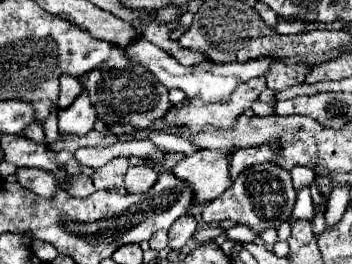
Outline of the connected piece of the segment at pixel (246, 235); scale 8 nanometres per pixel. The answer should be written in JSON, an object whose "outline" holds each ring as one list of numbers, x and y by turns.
{"outline":[[242,225,227,229,225,236,235,242,254,242,256,239,254,231]]}

